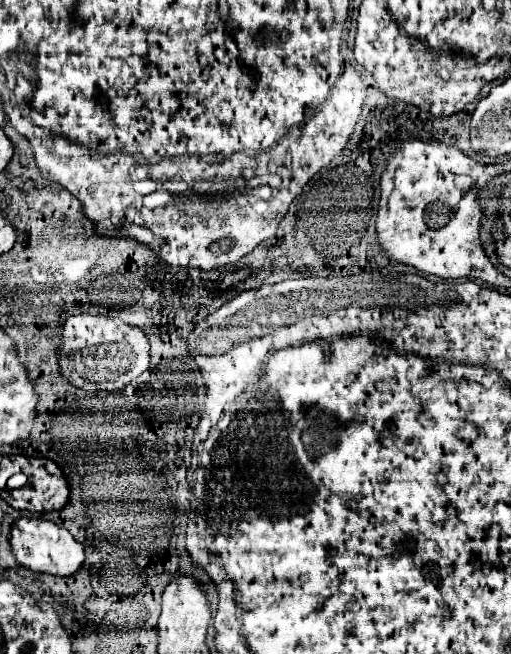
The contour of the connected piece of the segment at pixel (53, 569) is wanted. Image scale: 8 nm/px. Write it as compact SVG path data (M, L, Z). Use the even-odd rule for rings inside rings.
M21 517L13 523L11 549L19 565L35 573L49 573L49 575L59 575L59 577L75 575L85 561L85 547L79 541L75 541L75 537L67 529L59 527L53 521L35 519L35 517Z

